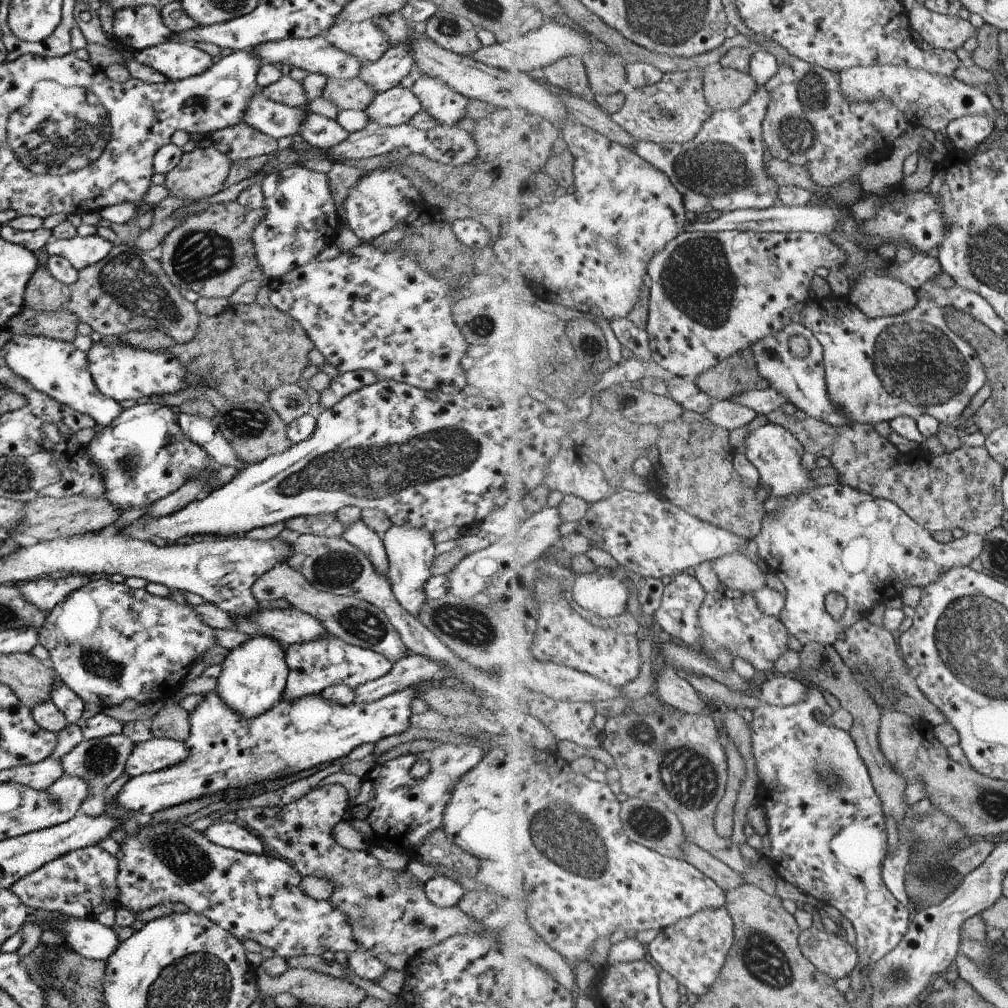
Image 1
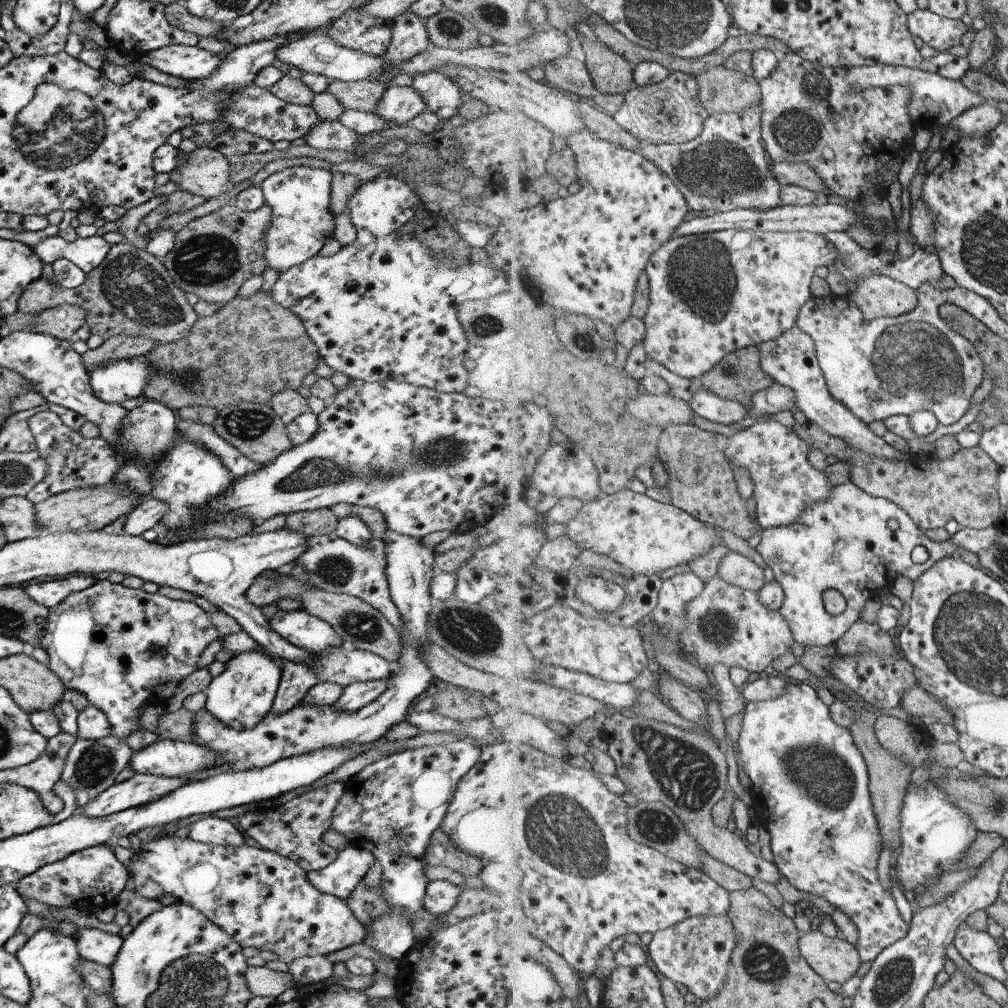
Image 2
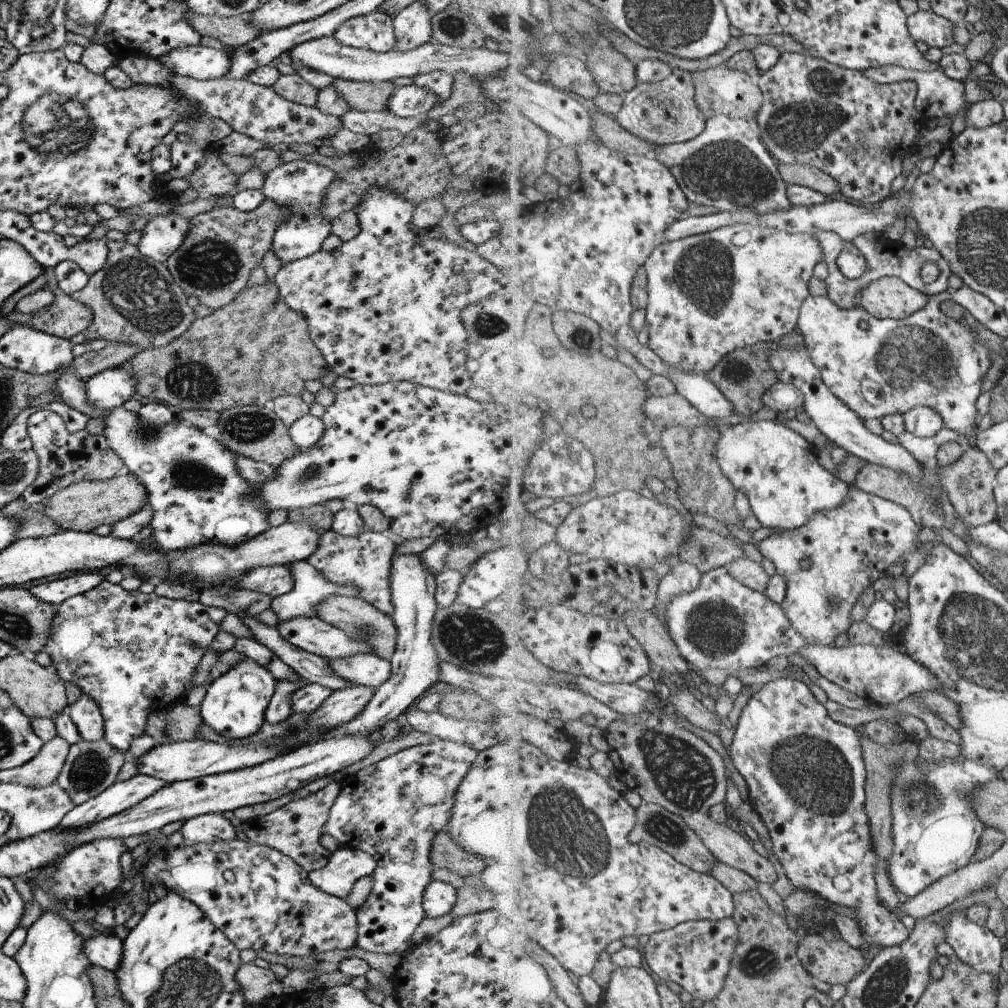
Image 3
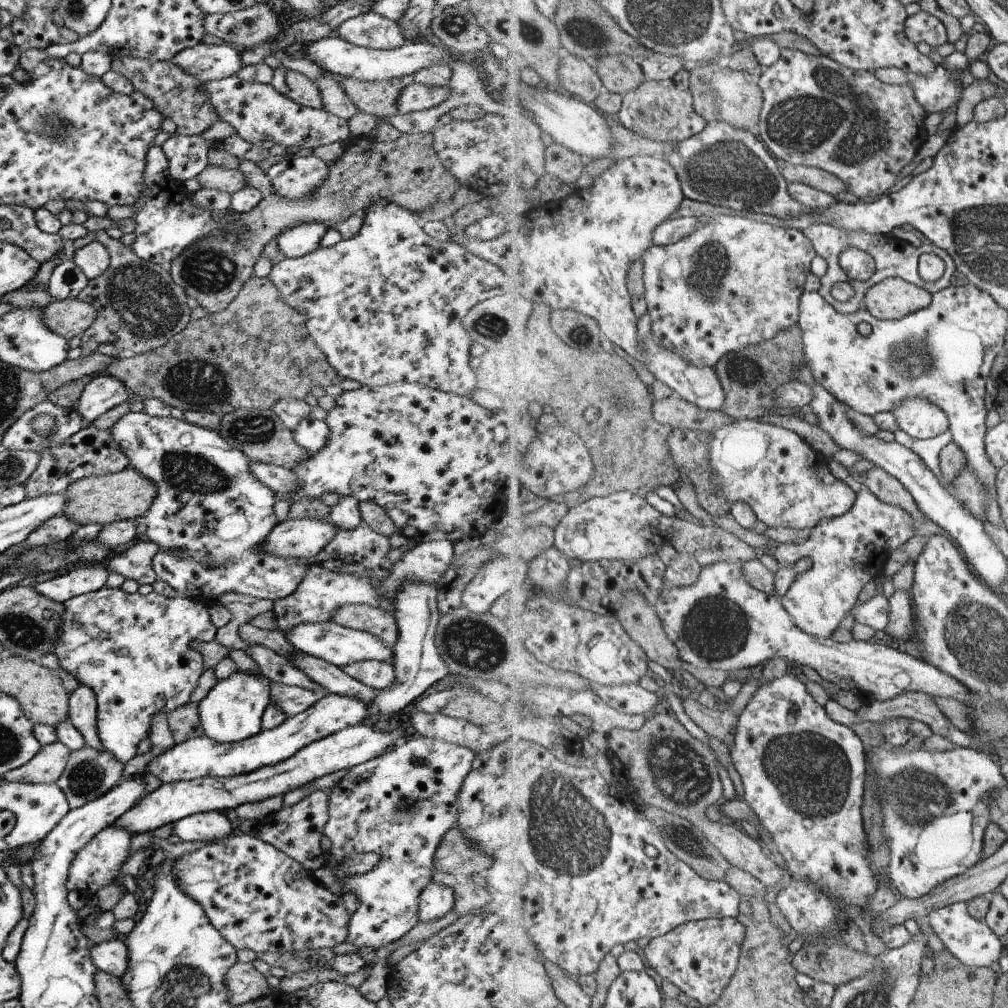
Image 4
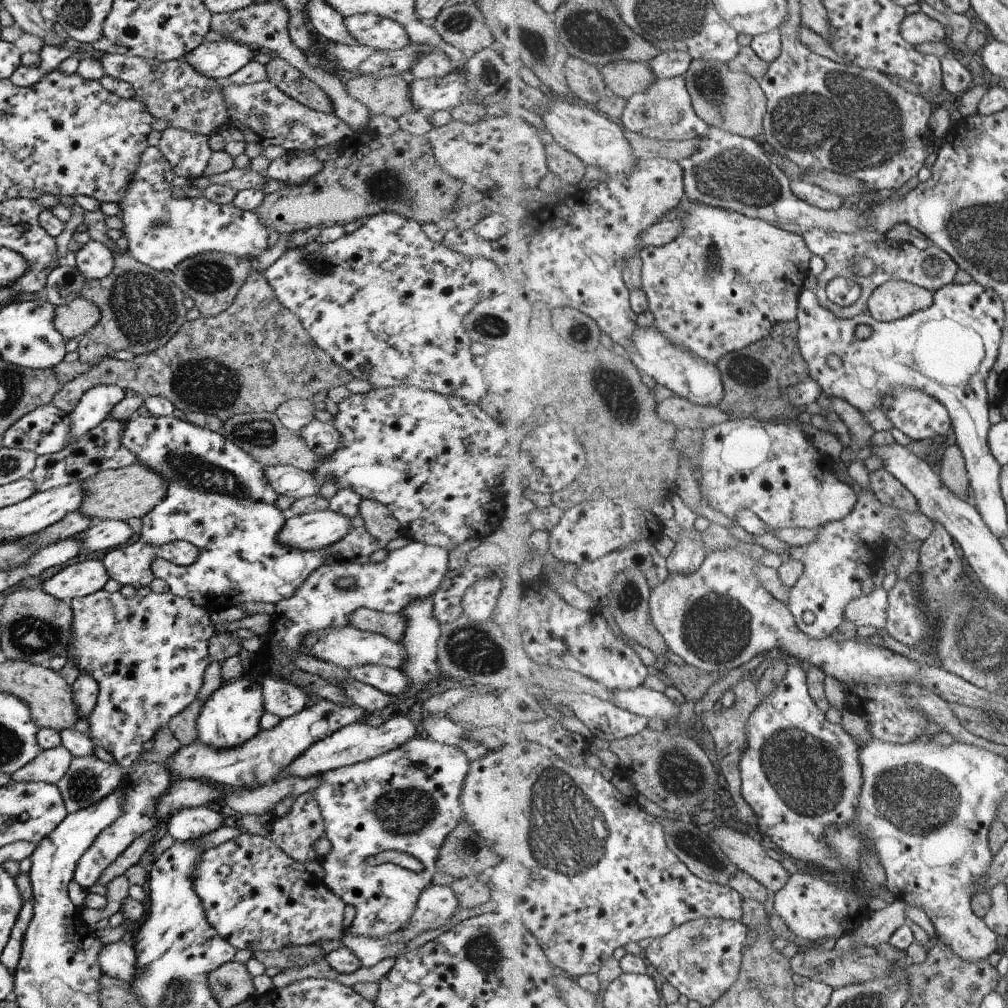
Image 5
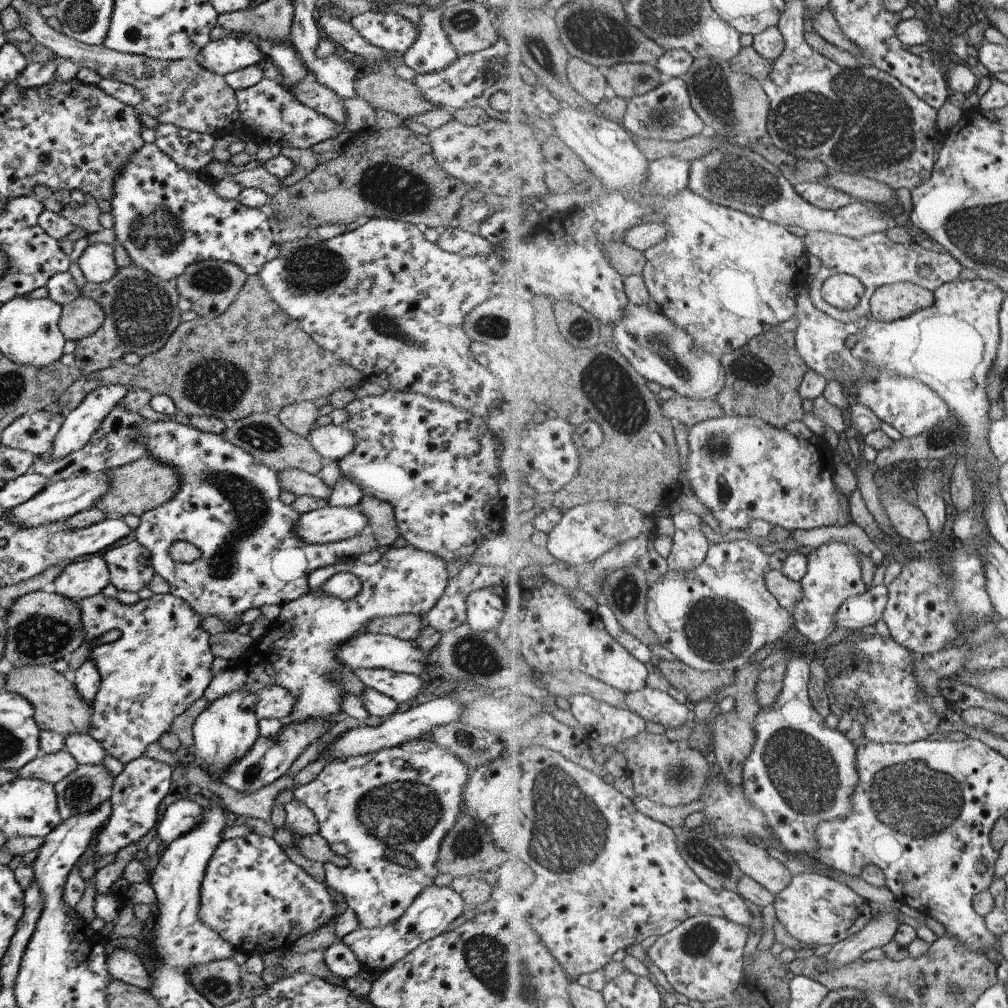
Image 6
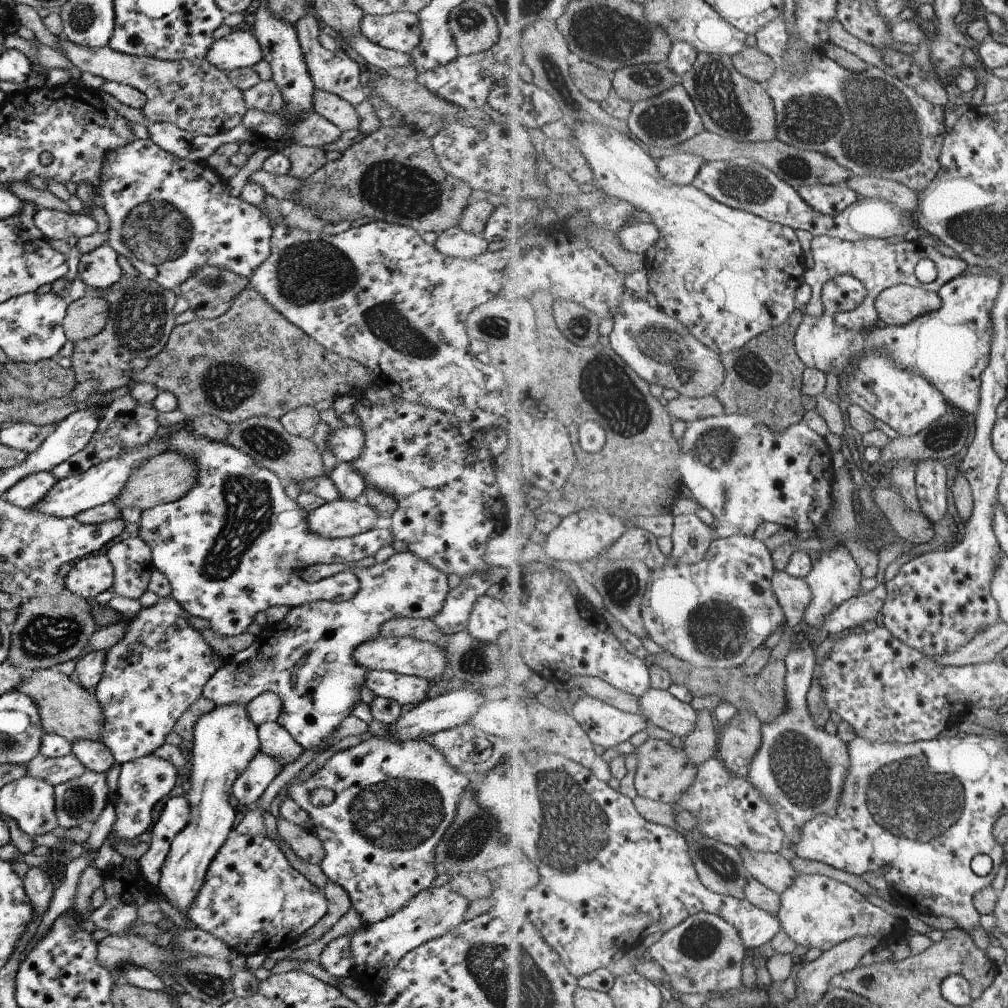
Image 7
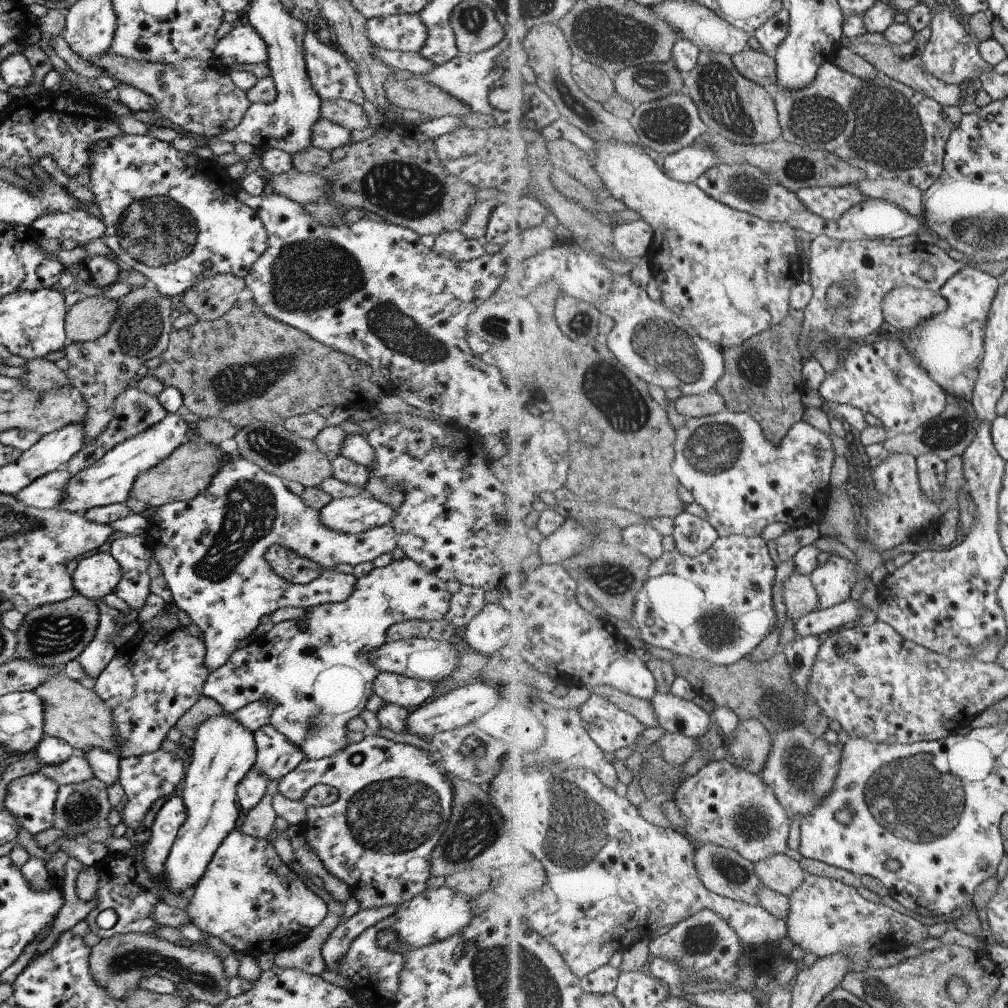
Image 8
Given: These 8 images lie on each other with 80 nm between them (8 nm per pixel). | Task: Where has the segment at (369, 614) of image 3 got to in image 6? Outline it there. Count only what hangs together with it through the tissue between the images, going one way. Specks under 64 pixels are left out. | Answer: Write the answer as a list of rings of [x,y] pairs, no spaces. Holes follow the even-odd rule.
[[[406,613],[373,617],[366,622],[365,630],[373,634],[391,635],[404,641],[412,641],[423,625],[425,623],[422,617]]]

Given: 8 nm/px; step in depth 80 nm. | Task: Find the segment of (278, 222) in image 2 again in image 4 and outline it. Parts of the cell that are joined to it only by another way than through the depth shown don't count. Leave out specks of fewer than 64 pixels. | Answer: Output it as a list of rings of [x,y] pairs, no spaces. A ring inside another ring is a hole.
[[[311,154],[292,156],[271,165],[264,173],[269,179],[271,193],[286,199],[305,199],[328,176],[328,164]],[[311,221],[281,231],[275,237],[279,258],[292,259],[315,250],[327,229],[322,222]]]

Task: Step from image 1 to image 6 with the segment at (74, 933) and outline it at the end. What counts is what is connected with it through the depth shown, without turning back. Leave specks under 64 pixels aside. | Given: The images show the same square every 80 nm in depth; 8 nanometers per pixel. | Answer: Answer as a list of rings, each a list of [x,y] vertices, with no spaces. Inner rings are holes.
[[[115,947],[112,953],[106,956],[106,969],[111,979],[145,990],[149,985],[146,964],[140,955],[131,949]]]

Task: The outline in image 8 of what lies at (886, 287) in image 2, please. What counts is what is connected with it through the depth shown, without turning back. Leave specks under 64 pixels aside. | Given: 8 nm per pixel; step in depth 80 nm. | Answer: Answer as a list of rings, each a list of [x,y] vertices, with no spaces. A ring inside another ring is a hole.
[[[905,285],[888,292],[884,300],[884,317],[899,331],[913,331],[927,319],[947,310],[948,300],[939,290]]]

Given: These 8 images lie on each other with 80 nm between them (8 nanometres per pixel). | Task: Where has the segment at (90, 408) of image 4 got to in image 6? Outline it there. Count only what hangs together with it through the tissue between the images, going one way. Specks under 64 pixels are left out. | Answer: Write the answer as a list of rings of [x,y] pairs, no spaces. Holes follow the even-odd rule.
[[[103,385],[91,389],[64,419],[54,436],[50,452],[43,457],[58,459],[81,448],[103,417],[126,395],[124,386]]]

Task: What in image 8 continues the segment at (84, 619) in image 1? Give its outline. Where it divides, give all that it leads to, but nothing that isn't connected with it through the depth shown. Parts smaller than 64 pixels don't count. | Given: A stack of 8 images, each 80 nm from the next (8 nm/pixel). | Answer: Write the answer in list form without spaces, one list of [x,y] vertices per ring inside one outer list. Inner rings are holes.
[[[171,602],[164,603],[153,618],[145,620],[143,624],[139,623],[141,631],[136,637],[121,646],[99,676],[89,683],[95,694],[111,711],[115,733],[114,742],[117,748],[115,756],[119,760],[138,757],[159,749],[159,745],[166,738],[169,729],[174,727],[177,720],[193,706],[194,702],[197,702],[202,694],[203,683],[210,673],[204,665],[205,645],[203,640],[187,634],[184,627],[172,620],[165,619],[160,622],[170,608],[168,604]]]

